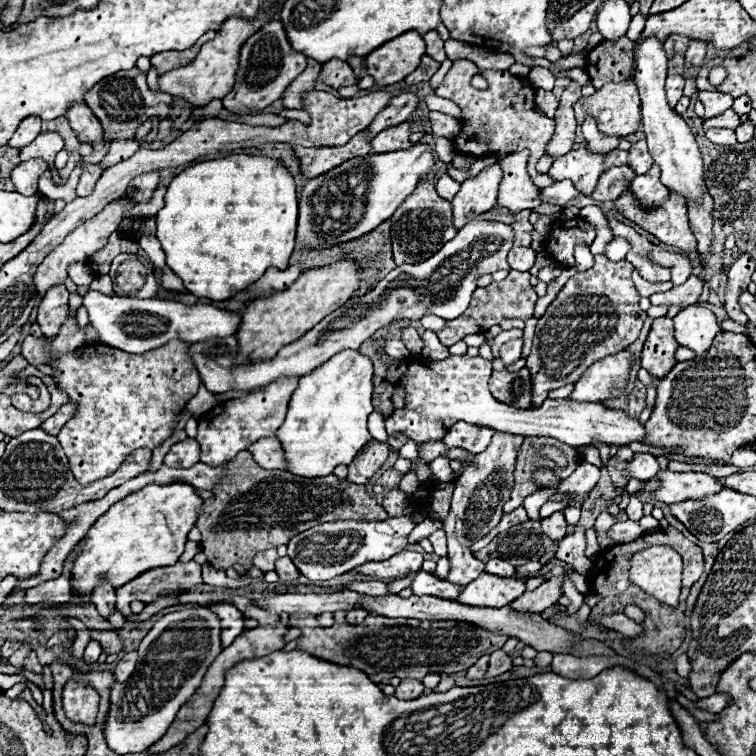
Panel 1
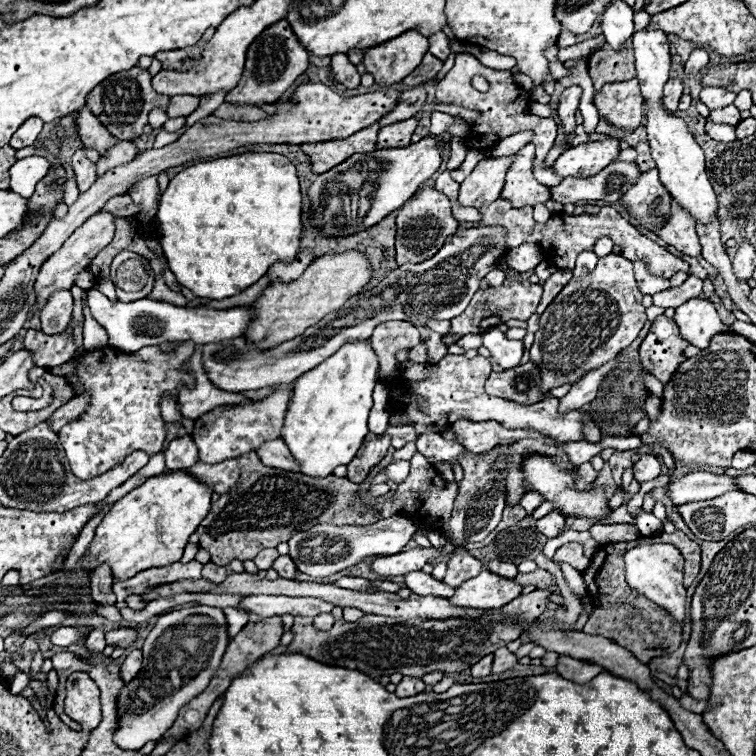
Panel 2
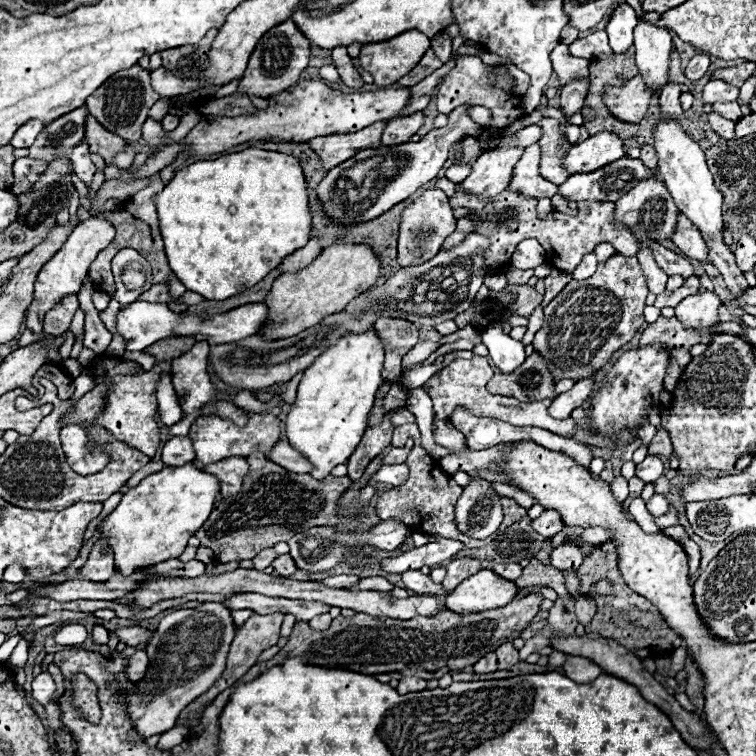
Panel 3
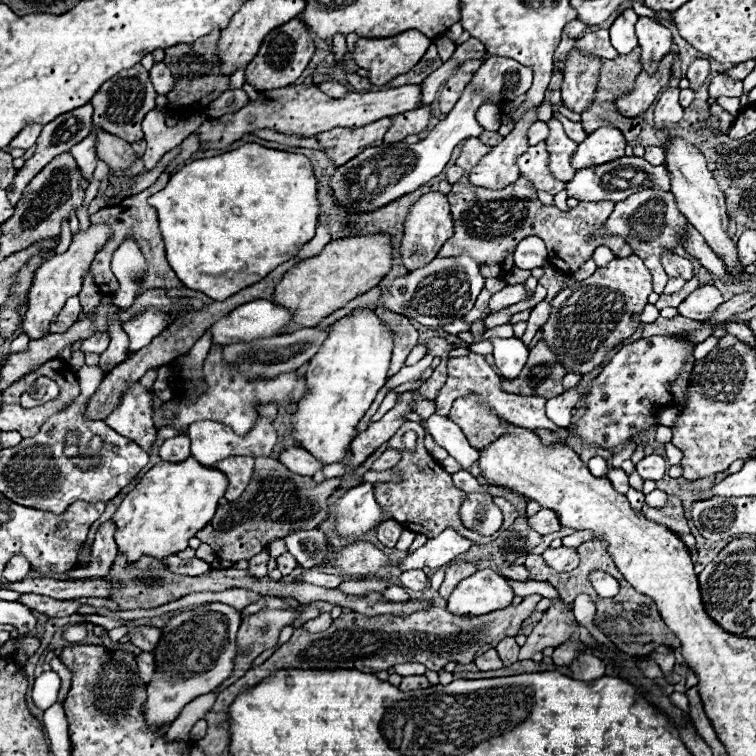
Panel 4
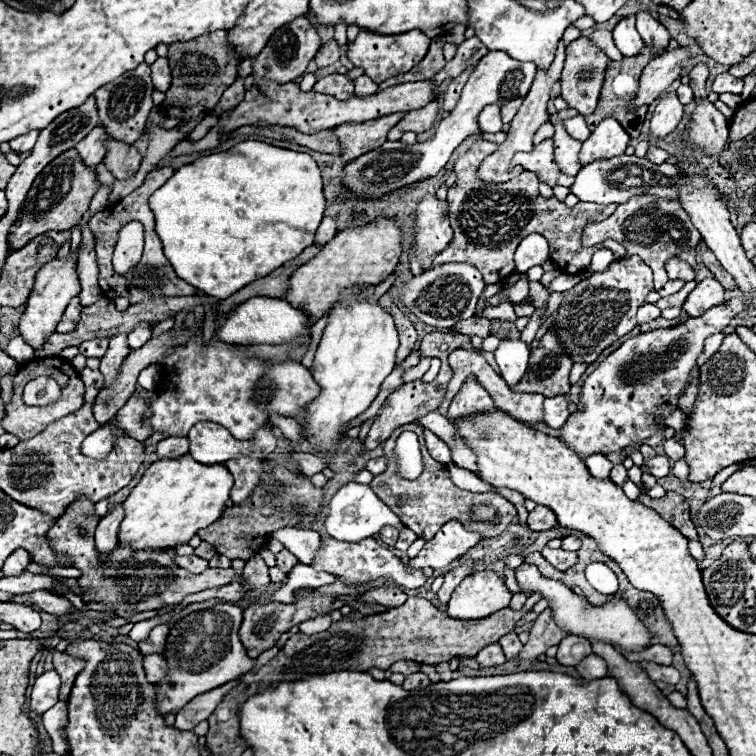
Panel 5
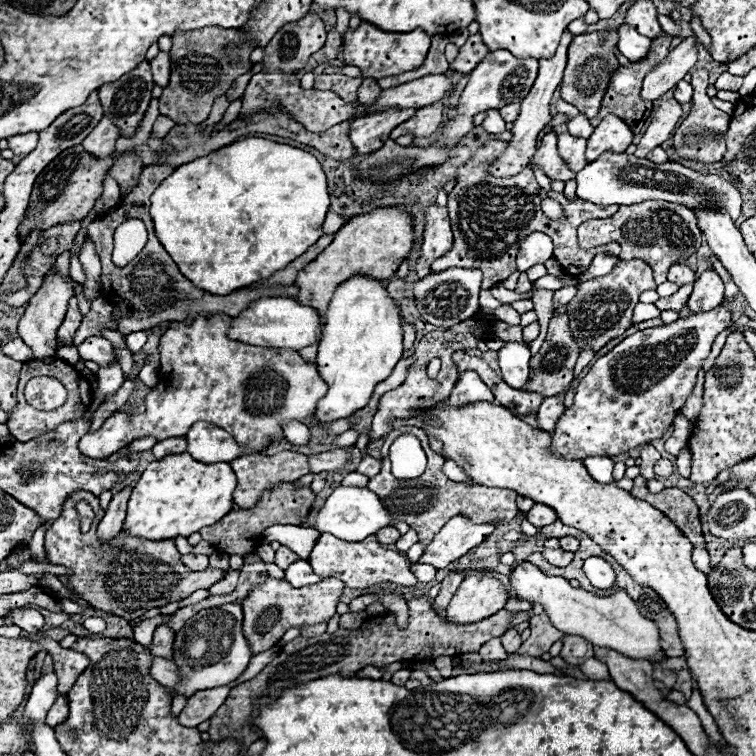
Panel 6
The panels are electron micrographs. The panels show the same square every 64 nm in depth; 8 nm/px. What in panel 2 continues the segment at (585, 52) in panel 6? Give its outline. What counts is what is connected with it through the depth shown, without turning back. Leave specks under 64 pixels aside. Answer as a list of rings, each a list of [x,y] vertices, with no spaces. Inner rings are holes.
[[[570,86],[562,92],[560,96],[560,104],[558,104],[558,116],[564,124],[564,130],[566,134],[574,132],[576,128],[576,122],[574,122],[574,114],[578,110],[578,104],[580,104],[580,98],[582,98],[582,88],[580,86]]]

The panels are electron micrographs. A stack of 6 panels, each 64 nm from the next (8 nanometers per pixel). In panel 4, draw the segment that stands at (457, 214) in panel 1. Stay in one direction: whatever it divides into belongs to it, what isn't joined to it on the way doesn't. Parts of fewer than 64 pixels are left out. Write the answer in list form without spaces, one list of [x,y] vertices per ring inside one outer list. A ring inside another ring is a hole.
[[[540,104],[526,110],[522,118],[516,120],[514,130],[498,146],[494,146],[492,152],[488,152],[478,162],[478,166],[474,166],[474,170],[470,172],[472,184],[486,188],[502,188],[520,176],[514,160],[518,158],[518,154],[524,154],[530,148],[526,132],[534,122],[538,122],[538,108]]]

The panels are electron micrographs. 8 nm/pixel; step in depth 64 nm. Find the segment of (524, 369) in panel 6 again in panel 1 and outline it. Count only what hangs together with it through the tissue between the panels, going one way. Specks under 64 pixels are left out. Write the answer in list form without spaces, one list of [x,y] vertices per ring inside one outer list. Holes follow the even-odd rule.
[[[516,338],[516,340],[510,340],[506,344],[500,346],[500,360],[510,366],[514,364],[516,360],[520,360],[520,354],[522,354],[522,338]]]

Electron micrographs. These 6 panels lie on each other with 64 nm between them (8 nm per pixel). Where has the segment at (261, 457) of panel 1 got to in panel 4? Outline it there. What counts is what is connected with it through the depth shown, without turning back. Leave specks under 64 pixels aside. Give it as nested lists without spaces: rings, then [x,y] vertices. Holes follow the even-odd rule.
[[[286,448],[280,458],[278,458],[288,470],[292,470],[294,474],[300,474],[300,476],[314,476],[322,464],[306,450],[302,448]]]

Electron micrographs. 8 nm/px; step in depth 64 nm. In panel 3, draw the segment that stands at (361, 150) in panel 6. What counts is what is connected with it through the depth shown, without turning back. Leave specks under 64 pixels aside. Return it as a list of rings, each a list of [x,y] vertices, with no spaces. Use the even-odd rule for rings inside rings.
[[[374,122],[372,126],[366,126],[358,132],[348,132],[348,134],[328,134],[328,136],[320,136],[310,140],[310,148],[314,148],[318,152],[318,156],[324,162],[324,168],[334,168],[342,162],[346,162],[346,158],[350,158],[350,154],[358,154],[358,150],[366,150],[366,146],[374,148],[380,146],[380,138],[384,132],[386,122]]]

